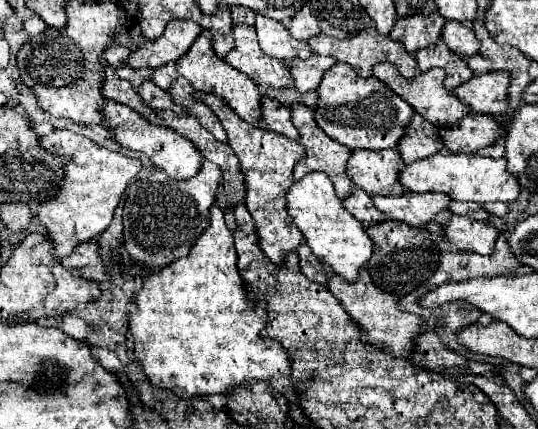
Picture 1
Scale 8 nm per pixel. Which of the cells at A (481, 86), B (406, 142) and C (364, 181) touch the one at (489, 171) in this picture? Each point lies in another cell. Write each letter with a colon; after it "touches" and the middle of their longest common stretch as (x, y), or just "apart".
A: apart
B: touches (424, 158)
C: touches (400, 181)

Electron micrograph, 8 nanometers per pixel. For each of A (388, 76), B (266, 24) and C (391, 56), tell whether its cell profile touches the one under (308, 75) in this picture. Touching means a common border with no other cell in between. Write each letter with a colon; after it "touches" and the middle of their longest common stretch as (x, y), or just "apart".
A: apart
B: touches (300, 58)
C: touches (326, 55)

